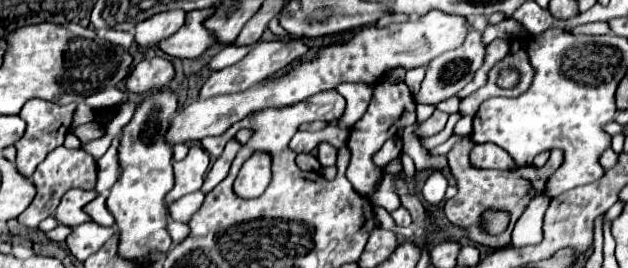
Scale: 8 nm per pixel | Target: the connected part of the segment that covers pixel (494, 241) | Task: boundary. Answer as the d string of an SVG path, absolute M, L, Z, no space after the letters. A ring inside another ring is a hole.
M461 140L447 154L451 174L457 180L457 194L451 200L445 202L443 210L445 210L447 220L451 224L463 228L471 242L483 244L483 246L493 248L493 250L499 250L499 248L505 248L505 246L511 244L511 228L517 222L517 218L523 214L523 210L527 208L531 198L535 198L535 196L545 192L545 184L547 184L549 176L563 162L563 152L561 150L553 150L551 158L541 168L537 168L537 166L523 166L523 168L517 168L513 172L503 172L503 170L495 170L495 168L475 168L469 162L469 152L473 150L473 146L475 144L471 140ZM487 208L505 208L505 210L511 212L511 226L509 226L509 230L505 234L489 236L489 234L481 234L481 230L477 230L477 222L481 218L481 212L487 210Z

